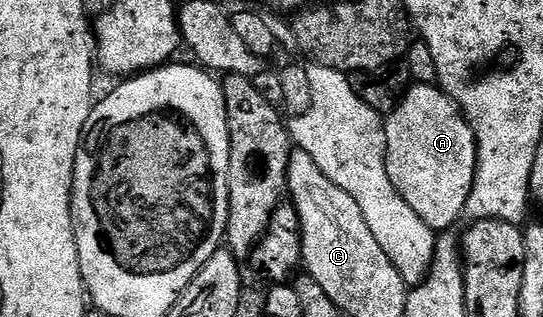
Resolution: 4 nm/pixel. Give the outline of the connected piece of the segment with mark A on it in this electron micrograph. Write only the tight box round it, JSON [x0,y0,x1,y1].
[385,84,478,234]

